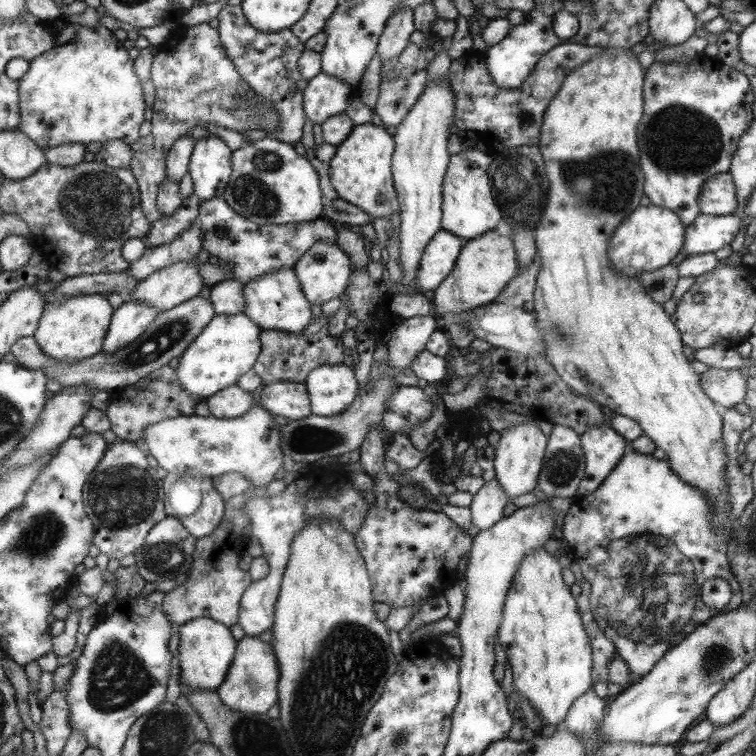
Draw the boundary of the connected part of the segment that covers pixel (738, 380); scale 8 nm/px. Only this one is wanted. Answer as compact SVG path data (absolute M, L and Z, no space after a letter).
M710 368L702 373L701 386L710 400L728 410L745 402L748 382L739 369Z

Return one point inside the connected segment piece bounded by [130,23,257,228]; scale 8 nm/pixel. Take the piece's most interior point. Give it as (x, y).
(196, 83)

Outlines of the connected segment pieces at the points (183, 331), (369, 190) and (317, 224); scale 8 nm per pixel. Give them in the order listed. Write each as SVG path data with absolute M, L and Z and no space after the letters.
M198 294L189 301L176 305L173 309L158 313L149 328L136 341L112 354L100 352L90 358L70 364L57 362L41 351L37 339L33 336L21 338L13 346L11 352L20 366L26 366L26 369L44 369L48 378L58 381L62 388L88 386L95 391L106 391L114 394L116 391L145 378L147 374L168 365L172 358L181 356L209 325L215 315L216 310L212 300L206 294Z
M368 123L354 125L348 138L337 146L334 158L329 162L329 174L334 190L338 193L338 199L345 200L366 214L369 214L371 221L374 218L390 218L392 214L401 212L401 201L398 198L397 190L393 182L392 158L396 152L396 143L390 129L380 126L380 123Z
M222 196L202 201L197 220L201 228L201 250L217 256L220 264L227 264L233 276L243 285L263 274L294 268L315 244L337 244L339 236L336 226L324 218L281 225L255 223L238 214Z

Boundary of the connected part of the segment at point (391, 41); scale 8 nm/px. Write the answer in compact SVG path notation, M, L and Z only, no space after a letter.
M407 6L399 8L388 20L378 44L380 60L398 57L410 42L410 35L416 30L414 13Z

